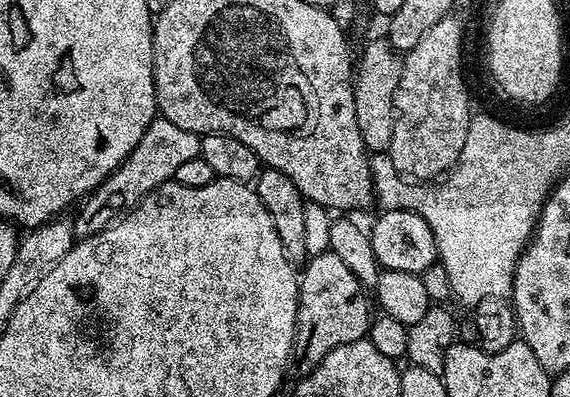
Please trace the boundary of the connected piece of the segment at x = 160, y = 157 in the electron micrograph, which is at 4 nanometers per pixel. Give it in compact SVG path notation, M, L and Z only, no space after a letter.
M162 118L152 120L145 134L141 134L141 142L133 146L125 162L121 162L121 166L117 166L117 170L113 170L105 182L97 185L94 192L82 201L83 209L74 213L76 237L92 236L105 230L108 224L115 223L136 208L157 185L168 183L184 162L200 156L200 139L200 133L181 130L181 126L176 126L174 122Z

